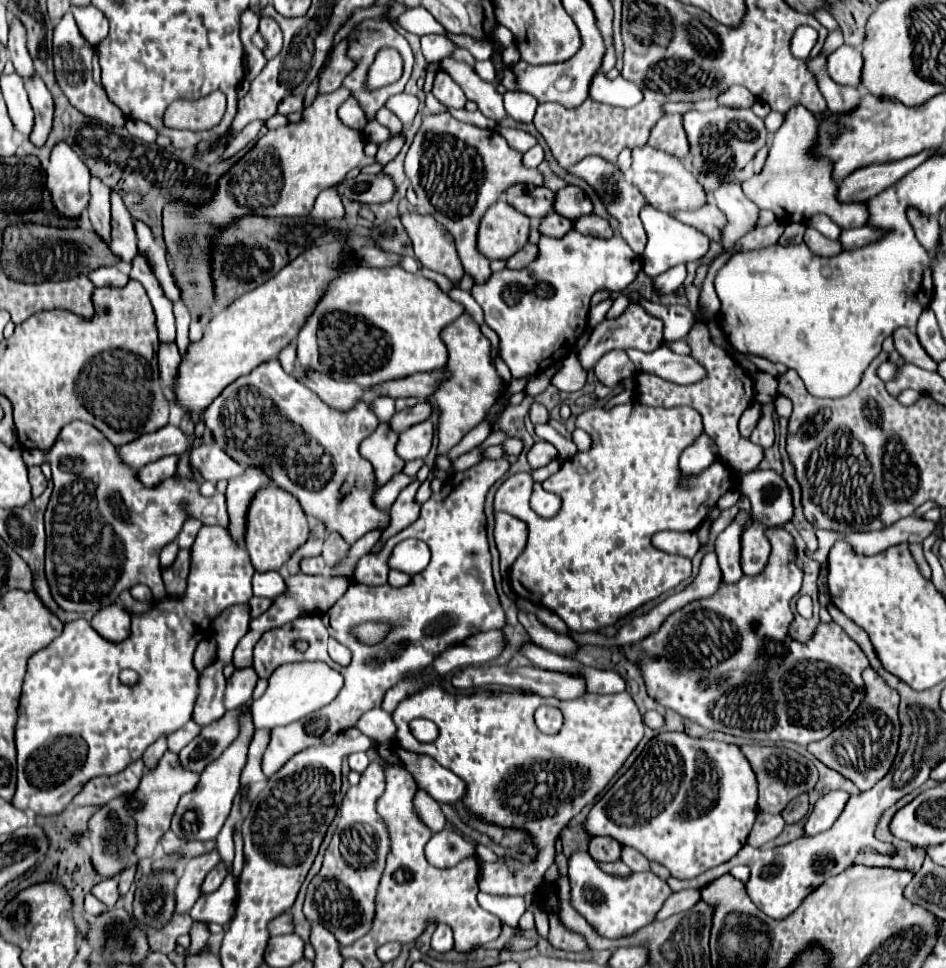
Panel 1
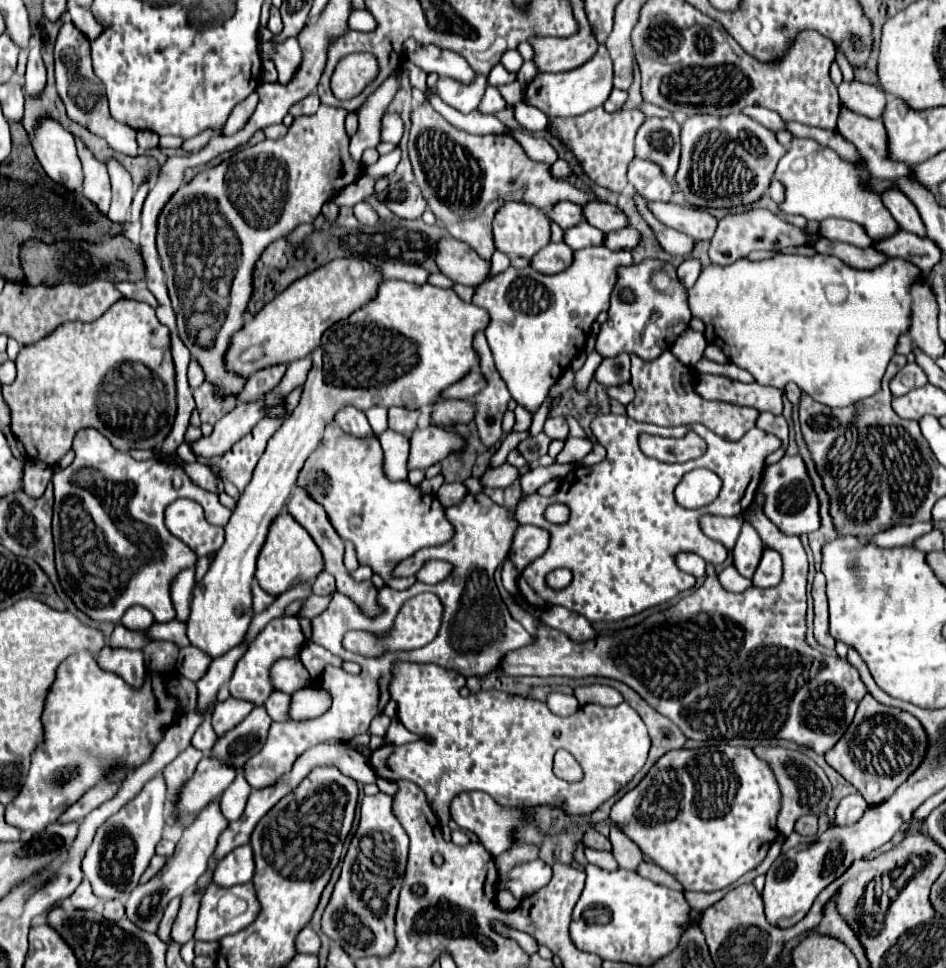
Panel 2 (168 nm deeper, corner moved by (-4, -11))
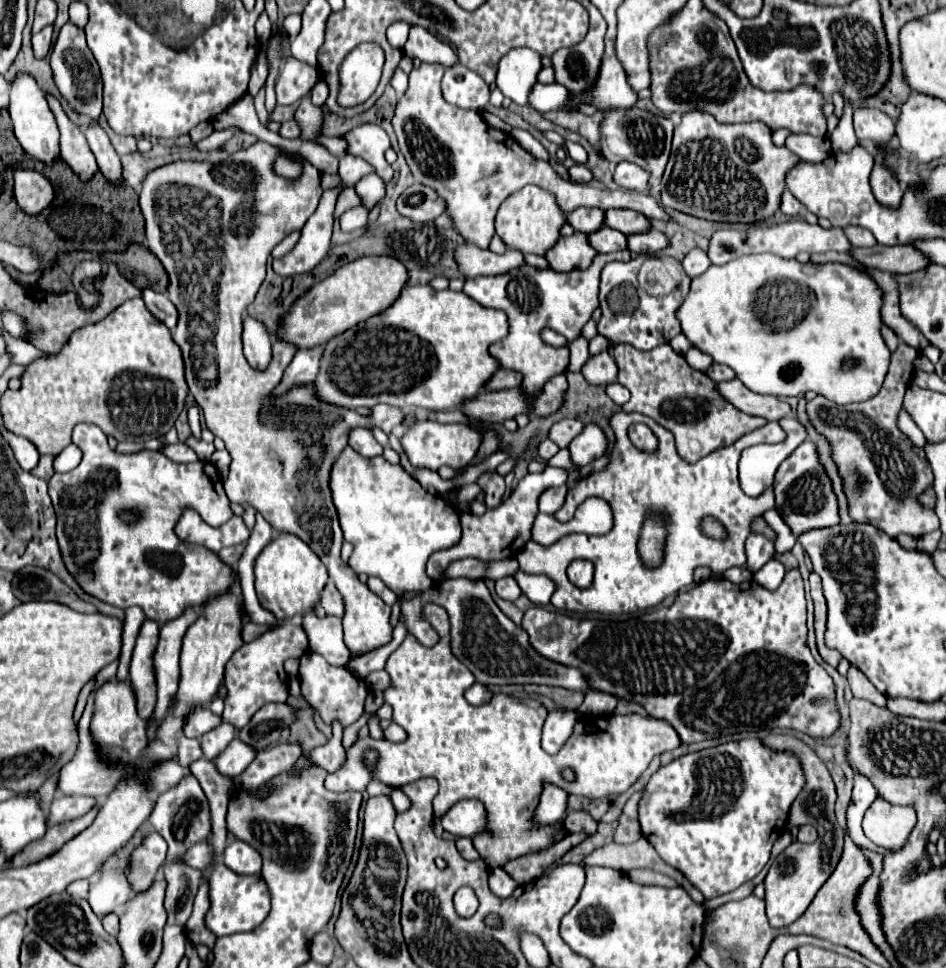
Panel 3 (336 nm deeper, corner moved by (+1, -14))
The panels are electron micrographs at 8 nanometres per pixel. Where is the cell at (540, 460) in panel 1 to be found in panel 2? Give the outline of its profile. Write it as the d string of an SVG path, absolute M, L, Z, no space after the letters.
M567 438L565 448L559 452L555 462L557 464L579 462L581 458L585 458L589 454L589 450L591 450L591 442L587 438Z

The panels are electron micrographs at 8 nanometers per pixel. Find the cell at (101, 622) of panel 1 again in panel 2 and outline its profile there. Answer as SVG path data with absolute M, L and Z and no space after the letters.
M107 644L105 648L101 648L97 662L99 662L101 668L119 674L131 686L141 686L143 684L145 660L143 660L141 650L113 648L113 646Z

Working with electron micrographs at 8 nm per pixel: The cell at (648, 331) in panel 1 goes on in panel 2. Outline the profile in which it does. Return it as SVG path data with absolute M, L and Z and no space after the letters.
M645 260L641 266L619 268L619 280L611 296L609 320L601 324L595 352L603 358L615 358L621 352L641 356L641 360L657 360L661 352L669 350L675 338L689 326L691 310L687 306L687 292L675 284L671 290L657 290L651 284L655 274L655 260Z

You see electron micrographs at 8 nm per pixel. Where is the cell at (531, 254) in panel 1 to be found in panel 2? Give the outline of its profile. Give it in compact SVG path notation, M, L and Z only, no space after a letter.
M563 242L547 244L545 248L541 248L541 252L537 252L529 260L529 266L541 274L557 274L571 264L571 254L573 254L573 250Z

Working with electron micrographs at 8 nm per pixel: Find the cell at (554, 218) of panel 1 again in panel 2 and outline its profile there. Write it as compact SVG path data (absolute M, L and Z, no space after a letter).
M581 222L573 228L567 228L563 232L563 242L569 244L569 248L573 250L581 250L581 248L587 248L587 246L599 246L603 244L603 232L599 232L597 228L593 228L591 224L587 222Z

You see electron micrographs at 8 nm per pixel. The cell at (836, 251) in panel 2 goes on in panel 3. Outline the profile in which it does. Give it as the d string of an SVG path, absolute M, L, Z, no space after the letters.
M874 245L870 249L854 249L852 257L866 267L876 267L888 273L914 273L930 265L928 257L912 245Z

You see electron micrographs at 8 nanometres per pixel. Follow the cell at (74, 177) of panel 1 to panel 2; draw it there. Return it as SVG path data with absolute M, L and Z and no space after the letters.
M43 120L35 132L33 150L49 178L69 192L81 190L83 170L77 156L75 138L55 120Z

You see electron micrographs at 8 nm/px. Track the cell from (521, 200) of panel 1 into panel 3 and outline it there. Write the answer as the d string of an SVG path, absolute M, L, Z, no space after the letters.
M580 207L572 213L566 215L568 223L582 233L590 233L590 231L598 231L600 227L604 227L604 209L590 209L590 207Z

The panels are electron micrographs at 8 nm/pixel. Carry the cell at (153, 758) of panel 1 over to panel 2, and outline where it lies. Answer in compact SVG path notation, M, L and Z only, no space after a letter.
M159 774L149 780L129 804L105 820L101 828L97 828L97 834L83 860L83 876L91 882L95 896L103 900L129 898L129 892L133 892L133 888L139 884L141 874L149 866L149 860L155 854L155 846L161 840L165 828L165 802L165 778Z

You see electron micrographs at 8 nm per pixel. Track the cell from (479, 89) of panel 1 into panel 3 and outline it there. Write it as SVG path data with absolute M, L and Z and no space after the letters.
M410 27L410 39L404 53L408 57L418 57L426 63L440 63L444 67L452 67L458 61L452 47L448 47L442 39L436 39L430 31L424 31L424 27Z

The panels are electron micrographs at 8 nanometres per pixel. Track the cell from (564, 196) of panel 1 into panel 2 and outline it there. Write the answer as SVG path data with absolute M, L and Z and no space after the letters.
M593 200L593 202L585 204L583 216L585 216L585 222L599 228L601 232L615 232L615 230L621 230L627 226L625 214L621 210L617 210L615 206L601 202L601 200Z

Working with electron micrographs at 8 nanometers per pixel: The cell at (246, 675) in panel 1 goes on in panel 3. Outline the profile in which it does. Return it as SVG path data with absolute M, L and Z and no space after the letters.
M222 723L220 727L216 727L214 731L206 733L200 737L200 747L202 747L202 755L206 761L214 761L224 749L226 745L236 737L236 729L228 723Z

